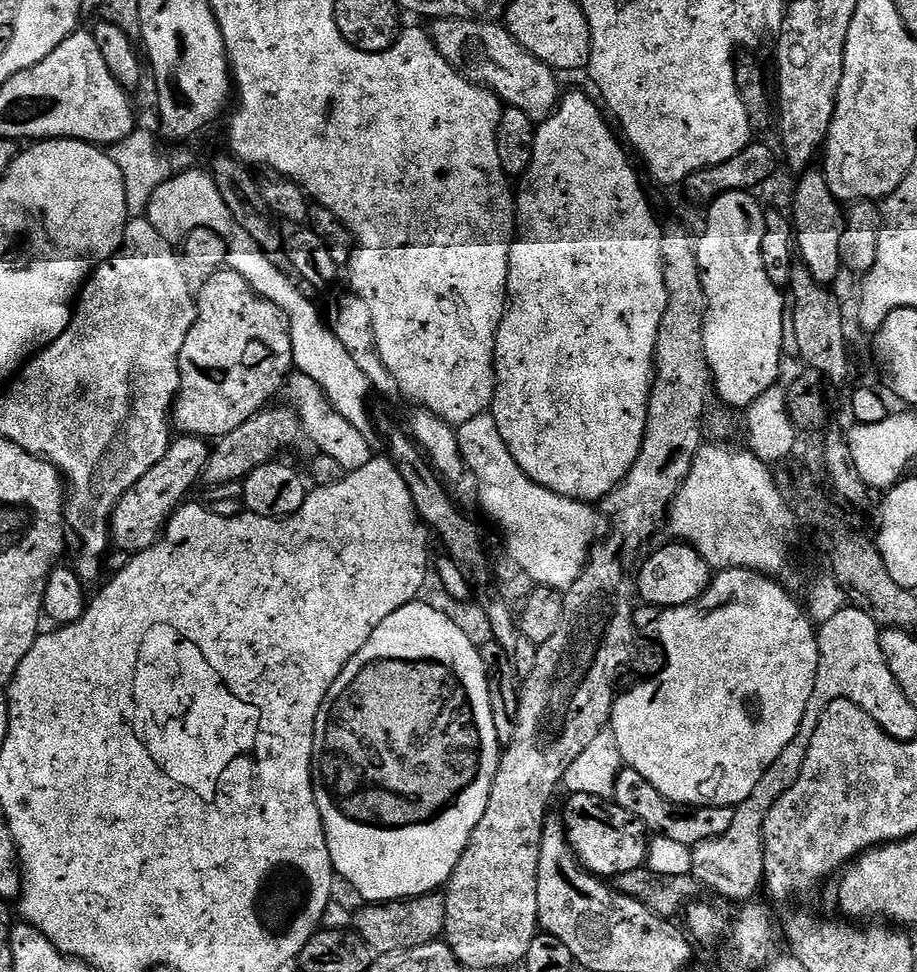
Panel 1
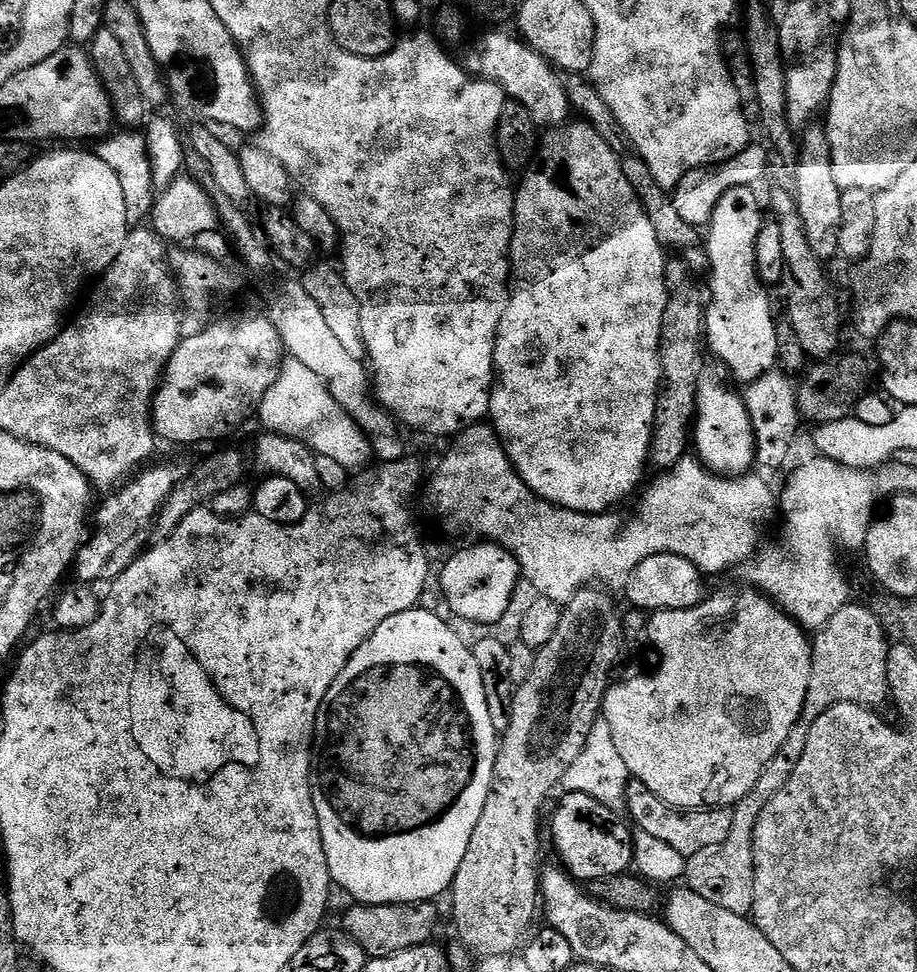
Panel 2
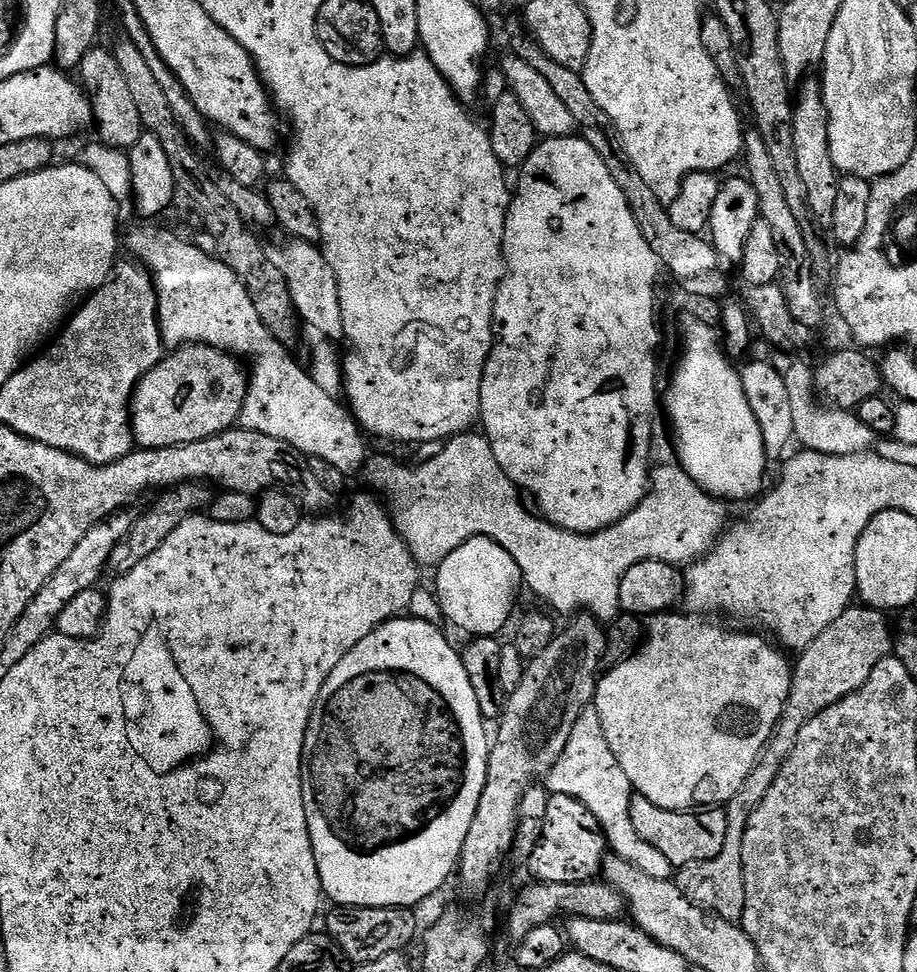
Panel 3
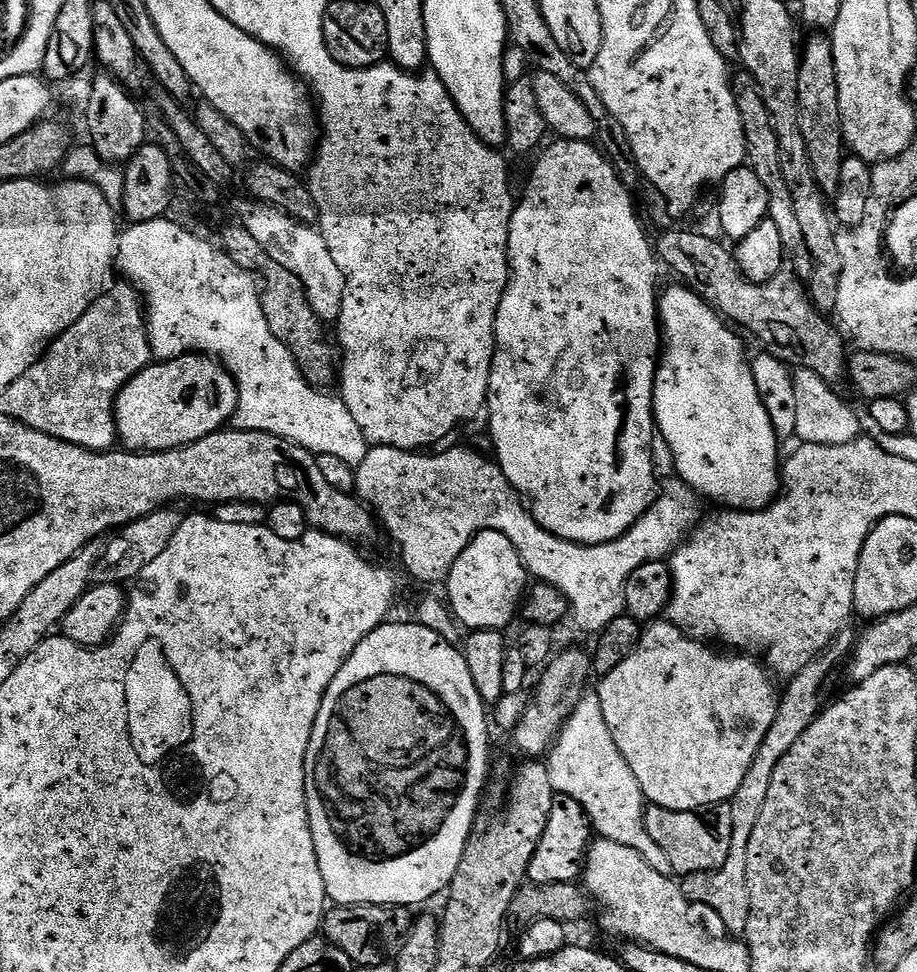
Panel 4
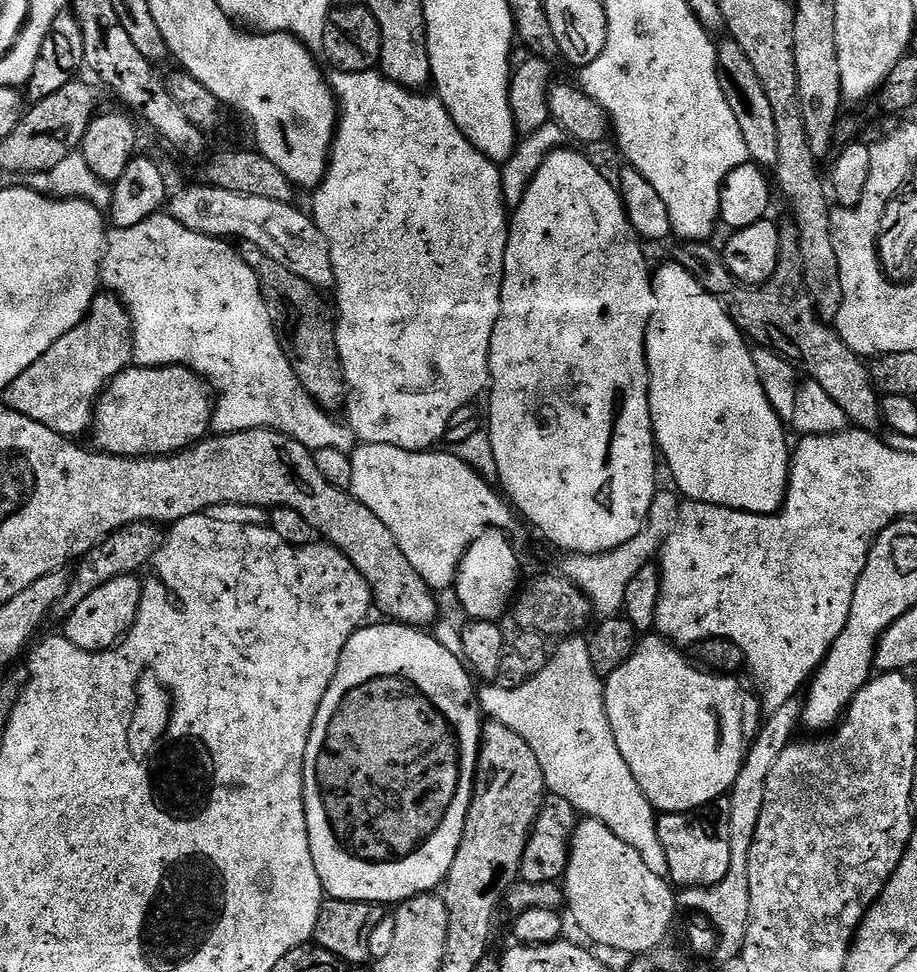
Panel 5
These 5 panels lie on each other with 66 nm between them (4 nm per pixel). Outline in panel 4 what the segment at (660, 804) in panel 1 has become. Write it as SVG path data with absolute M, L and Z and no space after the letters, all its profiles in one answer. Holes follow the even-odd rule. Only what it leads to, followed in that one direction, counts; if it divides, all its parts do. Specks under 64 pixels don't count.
M731 803L714 804L710 808L701 808L699 812L691 812L666 810L654 804L645 807L644 825L667 867L672 867L671 871L677 877L693 876L696 872L716 872L729 863L728 855L732 852L732 807Z

